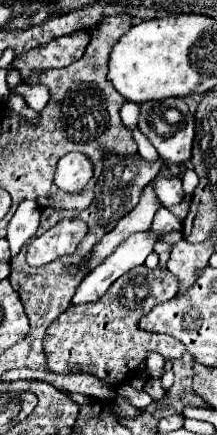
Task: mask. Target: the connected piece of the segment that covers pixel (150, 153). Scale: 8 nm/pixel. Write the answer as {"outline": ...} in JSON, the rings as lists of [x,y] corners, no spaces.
{"outline":[[[139,129],[132,131],[133,139],[136,139],[136,143],[138,143],[138,153],[142,155],[142,157],[146,157],[146,159],[150,159],[150,161],[158,161],[160,159],[160,155],[156,153],[156,149],[148,143],[148,139],[141,133]]]}

